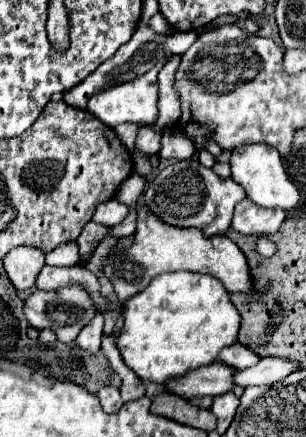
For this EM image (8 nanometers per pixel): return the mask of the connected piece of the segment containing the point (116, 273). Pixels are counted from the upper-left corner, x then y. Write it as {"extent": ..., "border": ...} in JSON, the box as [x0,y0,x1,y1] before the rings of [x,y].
{"extent":[104,208,256,308],"border":[[[146,208],[138,212],[138,226],[136,226],[136,236],[132,246],[118,254],[108,256],[104,262],[106,262],[104,274],[114,286],[120,308],[126,308],[128,298],[142,292],[152,282],[152,278],[156,278],[162,272],[174,272],[174,270],[210,274],[218,278],[230,294],[252,292],[252,288],[256,286],[252,274],[248,272],[248,260],[244,252],[240,252],[240,248],[228,236],[206,238],[198,228],[186,228],[186,230],[172,228],[160,222]]]}

